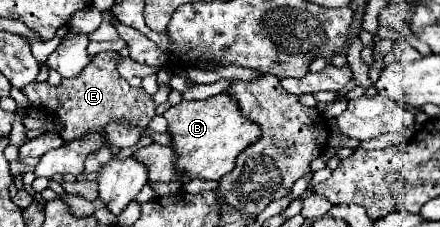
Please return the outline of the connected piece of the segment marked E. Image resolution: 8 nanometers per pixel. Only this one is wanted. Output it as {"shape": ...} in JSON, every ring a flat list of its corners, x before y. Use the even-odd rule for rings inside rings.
{"shape":[[104,51,92,57,92,61,88,63,86,69,82,69,80,75,72,77,72,79,62,79,62,83,58,87,52,87,48,81,44,83,30,83,22,89,22,93,26,95,26,99,30,101,32,107,36,109,44,109,50,111,50,115,54,115,56,119,62,119,62,139,74,141,78,137,84,137,90,131,102,131,106,127,106,123,110,123,112,119,128,119,132,125,138,127,148,127,148,123,154,117,154,101,152,97,144,91,144,89,134,89,130,87,130,83,126,79,122,79,116,71,116,51]]}

